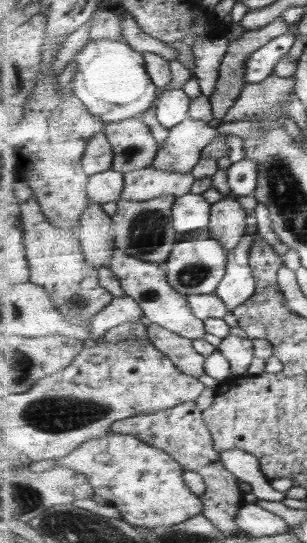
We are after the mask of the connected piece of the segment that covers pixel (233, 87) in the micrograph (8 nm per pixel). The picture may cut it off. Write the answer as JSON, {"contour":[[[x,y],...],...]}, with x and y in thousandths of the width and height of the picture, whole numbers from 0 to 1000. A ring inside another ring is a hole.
{"contour":[[[906,31],[899,39],[886,39],[879,46],[840,55],[808,55],[795,61],[788,72],[769,72],[752,76],[749,94],[736,101],[736,109],[726,112],[723,138],[710,153],[710,164],[687,179],[691,197],[700,206],[700,227],[710,228],[730,223],[743,208],[759,201],[775,179],[788,175],[795,160],[808,155],[801,147],[801,116],[808,109],[834,98],[853,87],[873,83],[886,74],[912,68],[922,61],[938,63],[945,57],[945,46],[919,31]]]}

